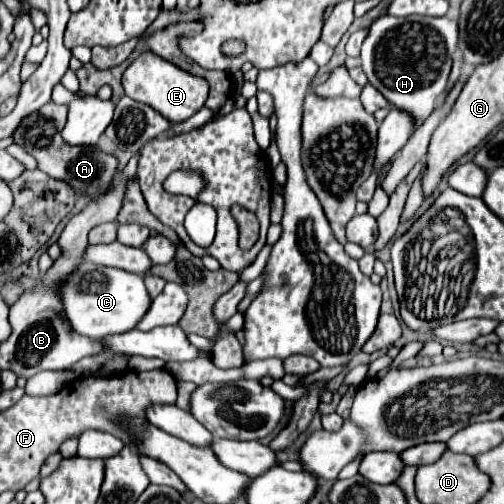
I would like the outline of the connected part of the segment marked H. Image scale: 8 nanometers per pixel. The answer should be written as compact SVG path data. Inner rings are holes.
M381 16L369 28L369 36L361 48L363 72L395 108L409 112L417 126L433 112L437 96L445 92L451 72L451 56L459 38L457 22L443 16Z

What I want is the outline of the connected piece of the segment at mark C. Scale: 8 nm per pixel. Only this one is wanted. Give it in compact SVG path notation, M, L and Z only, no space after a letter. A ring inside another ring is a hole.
M83 262L63 284L63 308L71 328L87 338L103 340L111 334L133 330L151 306L151 296L139 274Z

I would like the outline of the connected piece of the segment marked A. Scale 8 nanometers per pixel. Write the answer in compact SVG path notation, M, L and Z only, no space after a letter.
M49 102L37 114L27 116L27 120L21 122L13 138L19 146L23 146L29 154L35 156L35 160L39 162L39 170L43 170L51 178L59 178L67 182L77 196L87 196L89 200L101 198L103 194L107 194L107 188L111 188L111 182L119 178L121 174L117 170L119 162L113 154L97 150L95 146L67 146L67 142L63 142L61 138L65 120L67 120L67 108Z

